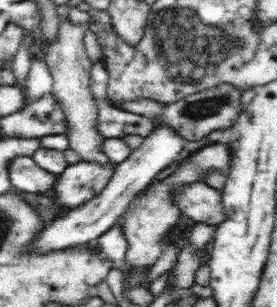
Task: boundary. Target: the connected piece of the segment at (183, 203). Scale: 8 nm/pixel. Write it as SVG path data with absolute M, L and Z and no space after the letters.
M202 182L184 185L173 192L173 201L185 217L186 225L208 223L218 226L225 217L218 189Z

